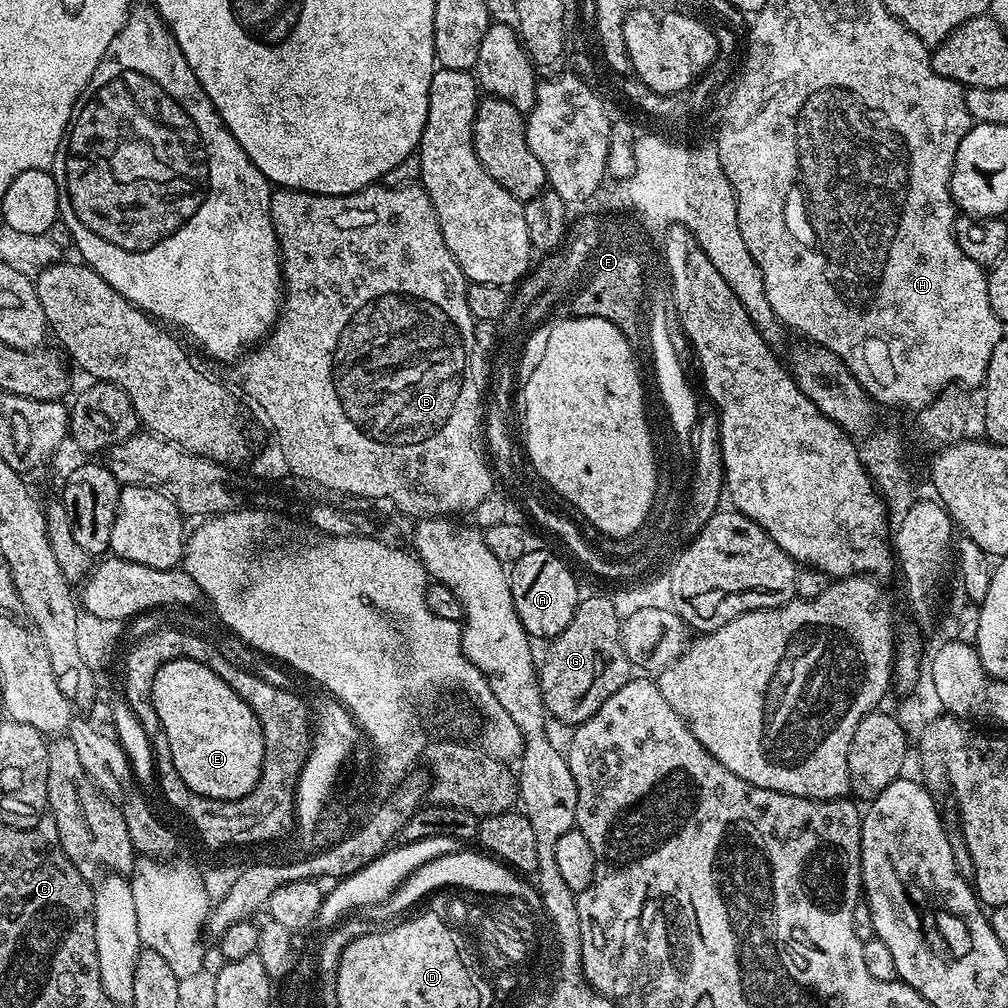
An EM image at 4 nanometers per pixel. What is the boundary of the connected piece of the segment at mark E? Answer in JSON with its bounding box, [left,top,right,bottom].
[150,660,263,800]

